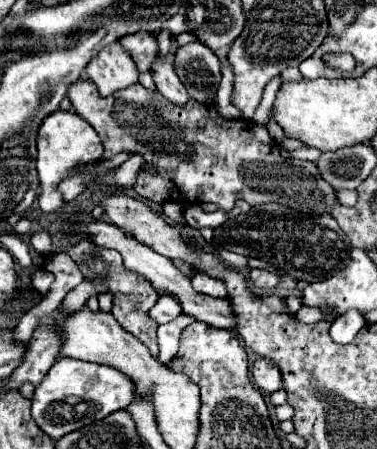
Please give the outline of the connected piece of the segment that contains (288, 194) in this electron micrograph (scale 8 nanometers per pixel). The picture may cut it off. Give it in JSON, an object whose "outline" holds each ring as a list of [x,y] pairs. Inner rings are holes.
{"outline":[[[87,80],[75,82],[69,90],[69,100],[73,110],[87,120],[95,132],[99,134],[103,144],[103,159],[109,159],[115,154],[127,152],[127,154],[141,154],[141,174],[135,182],[135,192],[141,198],[147,198],[155,204],[165,202],[183,202],[183,204],[203,204],[203,202],[215,202],[219,208],[231,210],[237,200],[245,200],[251,206],[263,204],[263,202],[279,202],[293,210],[309,210],[313,214],[329,212],[337,204],[337,196],[333,188],[319,178],[319,170],[315,162],[303,162],[303,160],[285,160],[277,148],[277,142],[267,134],[265,126],[253,124],[251,120],[227,120],[221,118],[215,110],[213,100],[195,102],[189,100],[185,106],[177,106],[163,98],[159,92],[147,90],[141,84],[133,84],[121,92],[115,92],[107,98],[99,98],[95,86]],[[151,164],[155,166],[155,174],[143,172],[143,166]]]}

